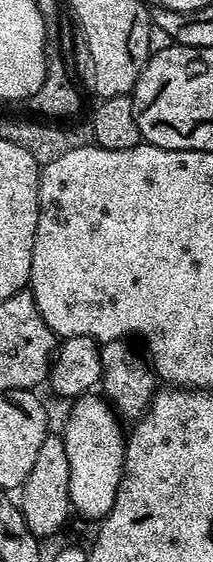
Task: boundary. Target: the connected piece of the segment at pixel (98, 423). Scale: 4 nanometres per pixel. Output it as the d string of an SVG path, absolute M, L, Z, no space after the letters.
M101 394L79 395L69 407L70 416L66 419L66 428L61 428L60 434L64 449L68 452L70 505L84 518L101 521L112 509L112 501L116 501L116 489L120 489L127 436L124 431L122 435L123 424L119 416Z

